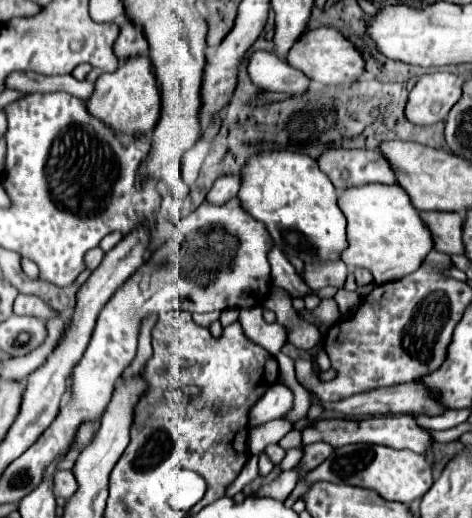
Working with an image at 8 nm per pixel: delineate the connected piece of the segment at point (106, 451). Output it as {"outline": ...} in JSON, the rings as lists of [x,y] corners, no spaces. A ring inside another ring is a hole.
{"outline":[[[136,376],[124,384],[116,384],[114,396],[100,420],[100,428],[94,436],[94,442],[90,446],[84,448],[84,452],[80,452],[76,464],[74,464],[74,476],[78,480],[78,484],[108,484],[108,476],[110,470],[114,468],[114,464],[118,462],[118,458],[122,456],[122,452],[126,450],[128,442],[130,442],[130,420],[132,420],[132,410],[134,404],[138,402],[140,394],[146,390],[146,384],[142,380],[142,376]]]}

